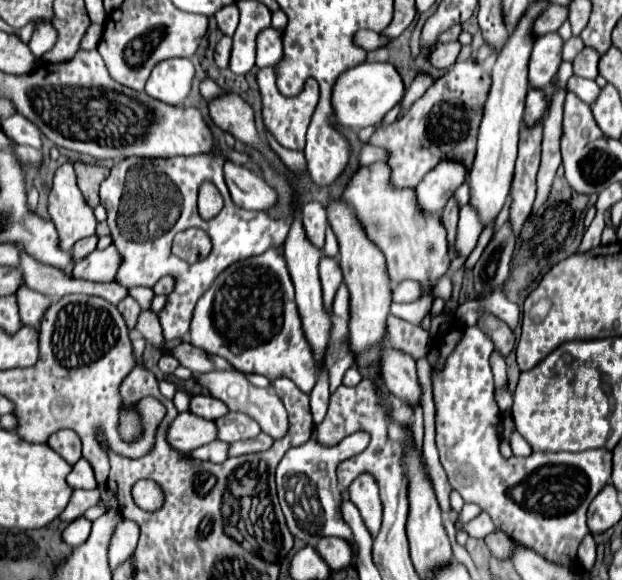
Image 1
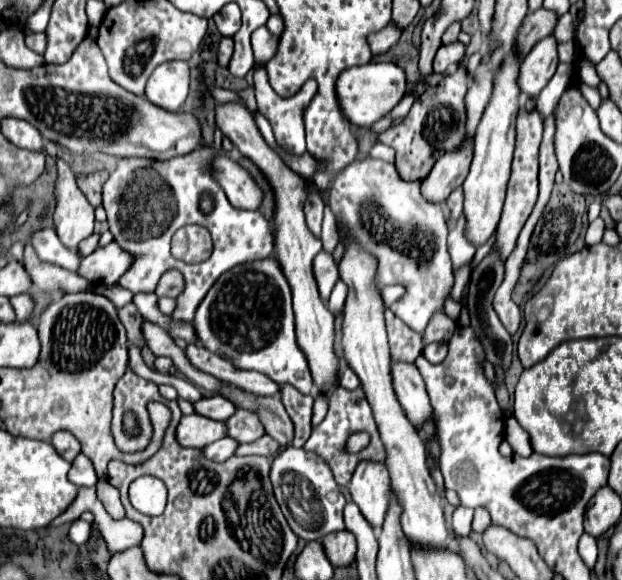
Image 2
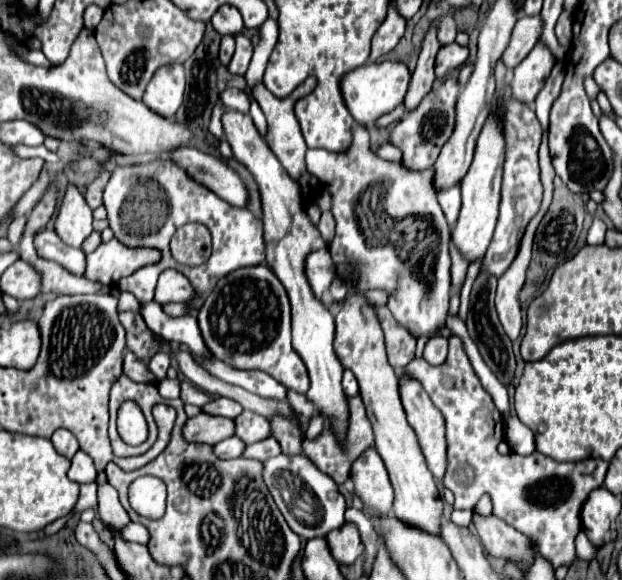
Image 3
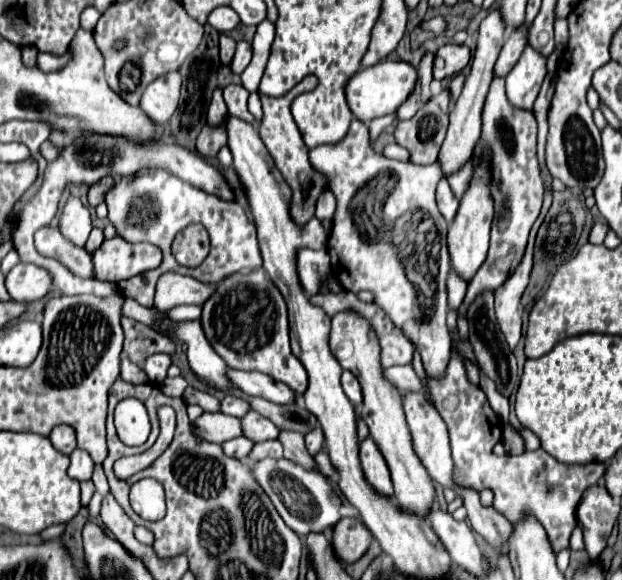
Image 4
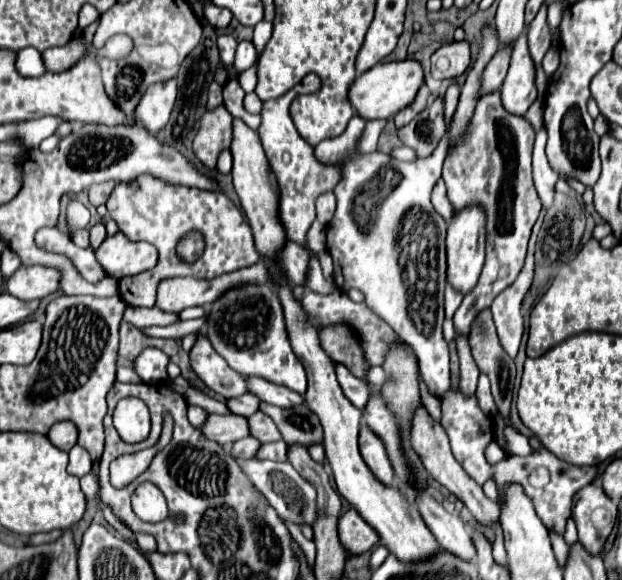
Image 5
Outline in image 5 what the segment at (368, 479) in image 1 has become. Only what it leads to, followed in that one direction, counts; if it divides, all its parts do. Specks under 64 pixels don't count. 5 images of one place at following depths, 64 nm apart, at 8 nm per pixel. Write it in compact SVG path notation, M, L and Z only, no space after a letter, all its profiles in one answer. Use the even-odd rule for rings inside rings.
M364 422L360 424L358 442L360 442L360 454L362 454L364 462L368 464L368 468L372 468L376 478L384 484L394 484L394 468L386 454L384 442Z

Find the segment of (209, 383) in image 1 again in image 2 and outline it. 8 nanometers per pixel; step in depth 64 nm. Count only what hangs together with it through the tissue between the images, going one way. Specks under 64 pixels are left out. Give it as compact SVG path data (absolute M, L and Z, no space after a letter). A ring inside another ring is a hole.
M224 384L224 392L222 392L228 400L236 402L238 408L246 408L252 410L260 416L266 434L270 434L282 448L292 446L292 438L294 438L294 424L290 420L290 416L284 410L284 404L280 400L272 400L272 398L262 398L262 396L254 396L250 392L244 392L232 384Z

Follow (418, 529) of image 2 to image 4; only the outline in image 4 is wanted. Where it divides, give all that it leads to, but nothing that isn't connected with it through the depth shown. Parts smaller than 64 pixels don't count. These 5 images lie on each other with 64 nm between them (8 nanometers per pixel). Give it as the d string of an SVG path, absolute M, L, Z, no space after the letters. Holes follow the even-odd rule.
M340 312L340 316L332 318L328 344L330 344L330 352L340 362L340 366L344 370L350 370L362 384L364 404L360 408L360 416L368 424L370 436L380 446L380 452L386 458L386 464L390 468L392 482L394 482L396 502L400 504L400 508L406 508L410 512L424 516L434 504L434 486L412 448L412 438L410 438L408 424L402 410L402 398L398 390L382 378L380 346L378 346L376 334L372 332L368 324L364 324L364 320L360 320L360 316L352 316L352 312Z

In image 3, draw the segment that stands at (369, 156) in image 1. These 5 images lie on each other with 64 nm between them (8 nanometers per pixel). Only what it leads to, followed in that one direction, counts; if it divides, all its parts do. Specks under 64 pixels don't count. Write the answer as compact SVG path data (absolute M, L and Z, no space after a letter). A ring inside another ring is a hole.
M384 144L384 146L380 146L380 150L378 150L376 154L382 156L382 158L386 158L386 160L396 160L396 162L402 160L402 152L398 152L396 146L392 146L392 144Z

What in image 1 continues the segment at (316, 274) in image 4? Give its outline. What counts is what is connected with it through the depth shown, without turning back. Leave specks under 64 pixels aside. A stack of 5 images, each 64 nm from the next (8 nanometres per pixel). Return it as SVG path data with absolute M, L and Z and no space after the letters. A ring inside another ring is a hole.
M322 256L320 258L320 282L322 282L322 296L324 296L324 306L330 308L332 304L332 296L336 294L336 288L342 284L342 272L338 266L336 258L330 256Z

